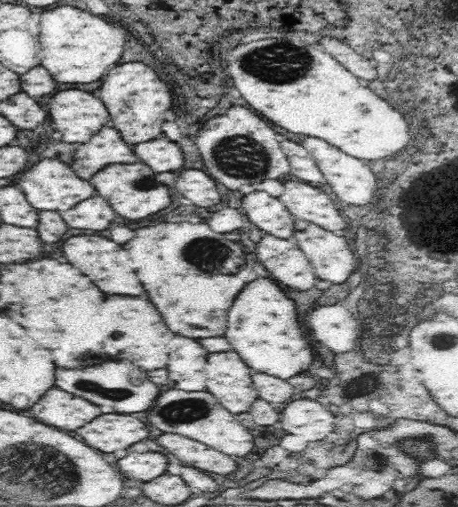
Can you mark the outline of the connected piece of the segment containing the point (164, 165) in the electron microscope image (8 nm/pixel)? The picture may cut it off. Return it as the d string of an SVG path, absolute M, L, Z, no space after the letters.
M161 135L155 141L139 143L133 147L135 155L141 159L141 163L147 163L155 173L177 173L183 169L183 153L177 147L177 143L171 143L165 135Z

